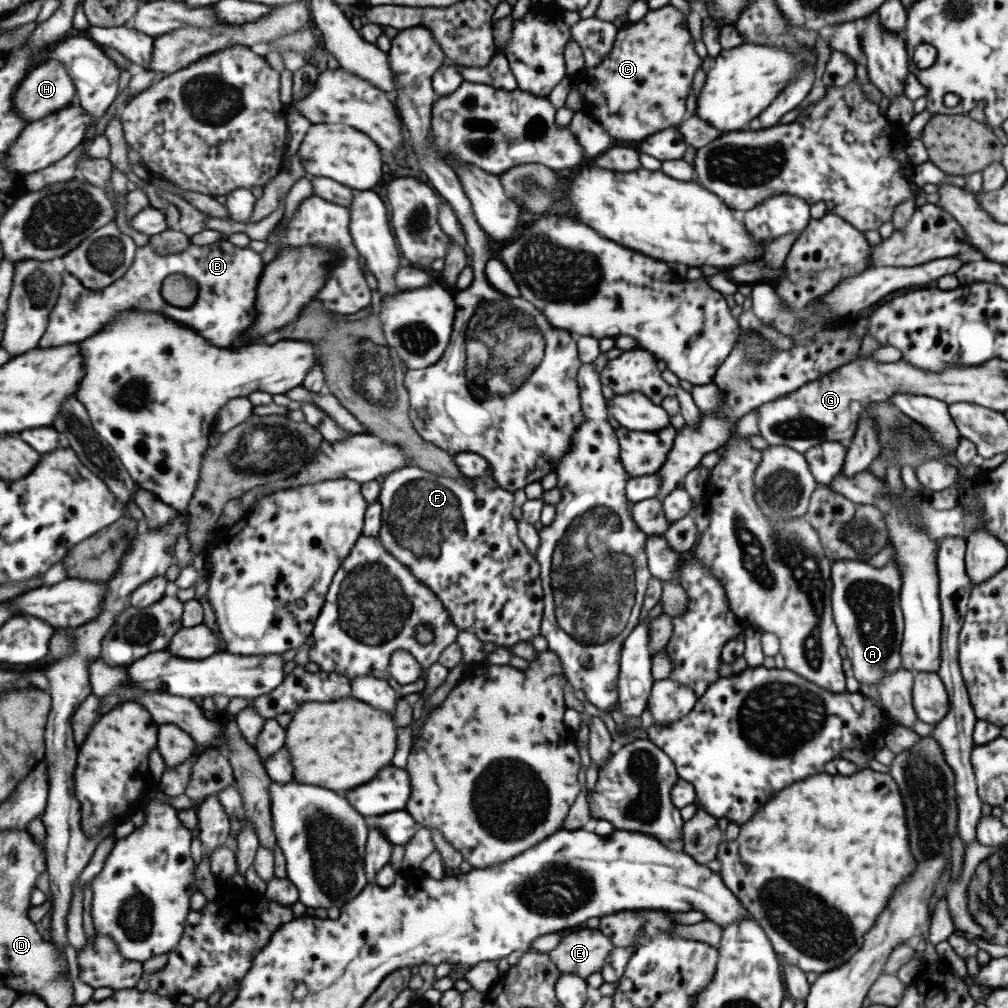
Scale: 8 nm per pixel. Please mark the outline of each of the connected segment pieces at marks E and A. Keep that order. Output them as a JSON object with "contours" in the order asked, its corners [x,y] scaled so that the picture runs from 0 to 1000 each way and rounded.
{"contours":[[[[577,919],[573,924],[558,929],[542,945],[553,963],[580,971],[586,965],[596,962],[598,953],[601,953],[608,939],[593,922]]],[[[830,555],[823,559],[824,595],[822,596],[834,639],[839,643],[839,652],[844,656],[844,667],[852,680],[858,678],[870,683],[873,673],[894,662],[892,642],[895,636],[895,607],[893,606],[893,565],[885,556],[869,564],[851,556]]]]}

